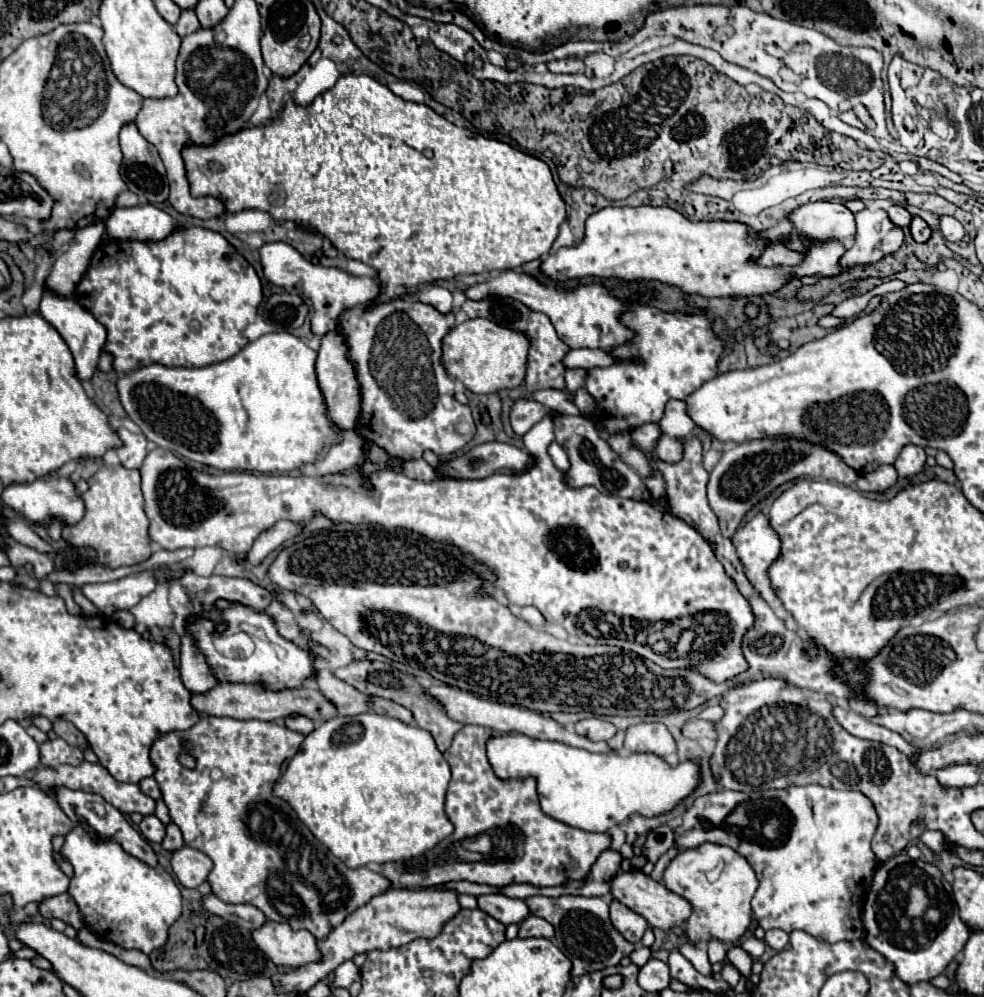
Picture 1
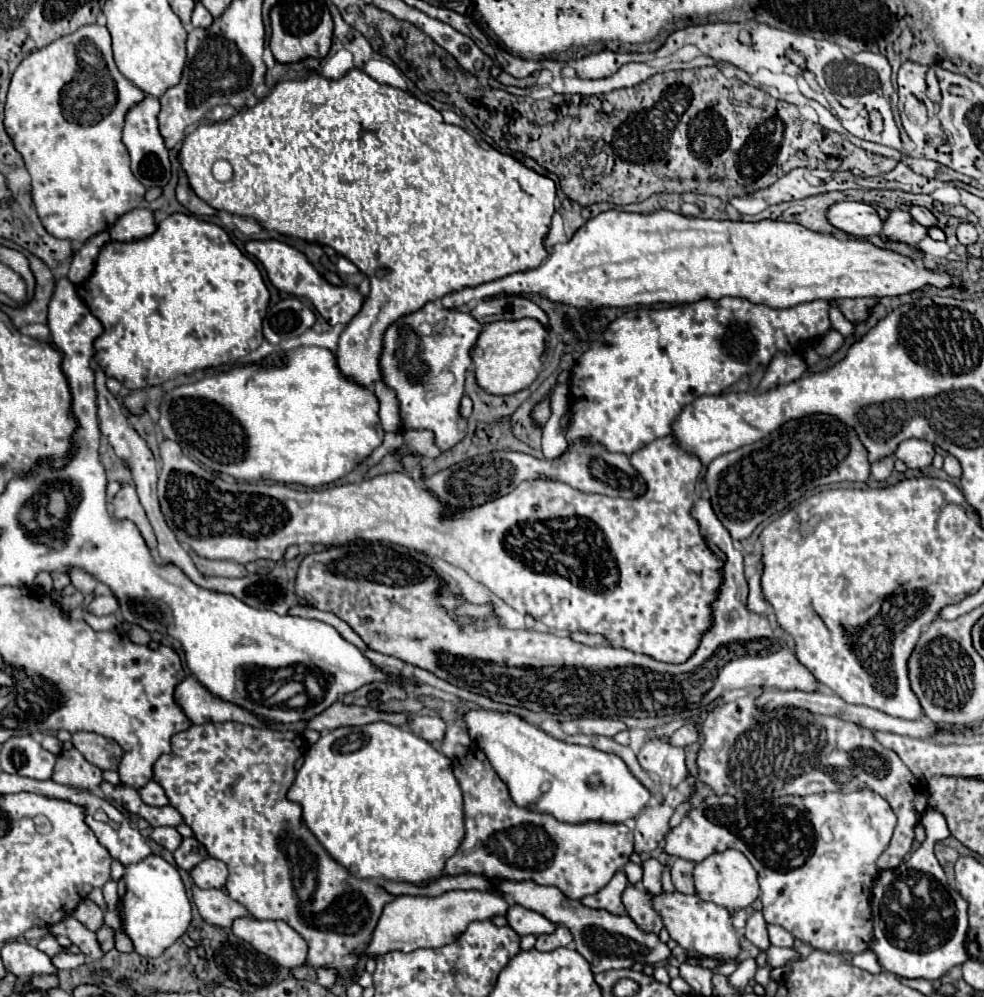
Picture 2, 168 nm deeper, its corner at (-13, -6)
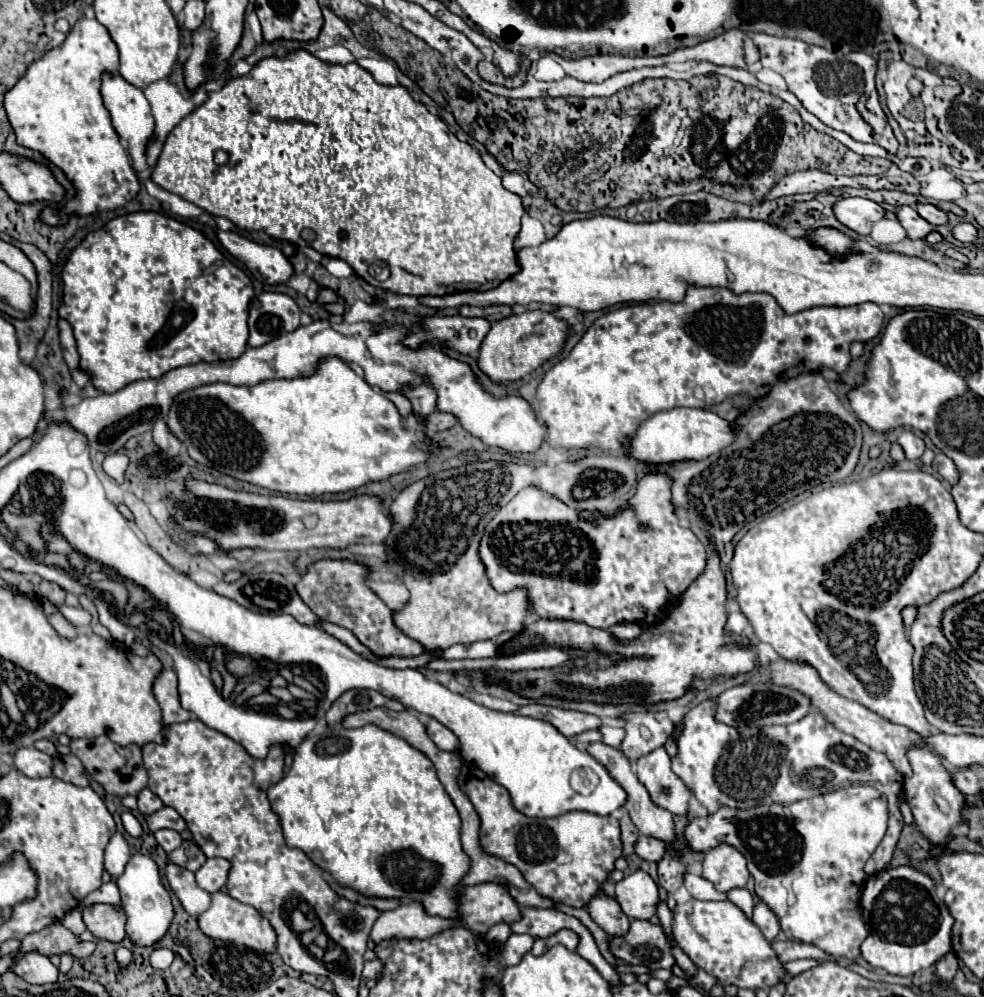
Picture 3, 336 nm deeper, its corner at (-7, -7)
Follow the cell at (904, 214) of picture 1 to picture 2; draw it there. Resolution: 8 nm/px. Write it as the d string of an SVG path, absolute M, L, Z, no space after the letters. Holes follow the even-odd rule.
M912 207L910 215L914 217L914 221L922 223L924 227L934 227L938 223L938 219L934 217L934 213L930 209L926 209L926 207Z

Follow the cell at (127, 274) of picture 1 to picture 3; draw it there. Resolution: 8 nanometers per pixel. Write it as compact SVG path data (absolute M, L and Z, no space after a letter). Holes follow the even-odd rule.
M136 212L128 216L120 216L110 220L104 228L88 234L84 242L70 254L64 270L62 270L62 282L64 282L64 306L60 308L60 318L68 320L74 328L74 338L78 344L80 354L80 366L88 372L92 378L92 384L102 392L116 392L130 382L144 380L144 378L160 378L166 372L198 364L198 362L218 362L218 360L232 360L244 354L248 348L248 304L254 296L252 282L246 276L242 268L238 268L234 262L230 262L200 230L194 230L188 224L182 224L170 216L158 214L158 212Z

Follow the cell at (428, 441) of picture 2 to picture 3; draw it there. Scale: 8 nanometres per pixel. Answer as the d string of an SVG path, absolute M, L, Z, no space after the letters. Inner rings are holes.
M392 392L392 394L386 394L386 398L388 398L388 400L392 400L392 402L396 404L398 412L400 412L402 416L410 416L410 414L412 414L412 406L410 406L408 398L404 398L402 394L398 394L398 392Z

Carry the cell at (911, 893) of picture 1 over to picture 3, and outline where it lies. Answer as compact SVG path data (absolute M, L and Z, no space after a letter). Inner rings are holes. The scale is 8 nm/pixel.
M910 864L898 868L886 868L878 874L868 876L862 894L862 910L866 914L866 926L870 932L868 938L862 942L862 958L874 968L884 968L888 974L914 976L918 970L934 966L942 956L952 952L950 944L954 926L952 914L948 912L944 900L936 896L934 880Z

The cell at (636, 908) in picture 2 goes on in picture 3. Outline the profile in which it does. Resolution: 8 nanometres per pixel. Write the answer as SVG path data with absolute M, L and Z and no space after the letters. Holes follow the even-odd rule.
M636 870L634 874L628 874L624 880L620 880L616 884L614 896L616 896L622 912L628 918L650 920L656 914L658 886L642 870Z

